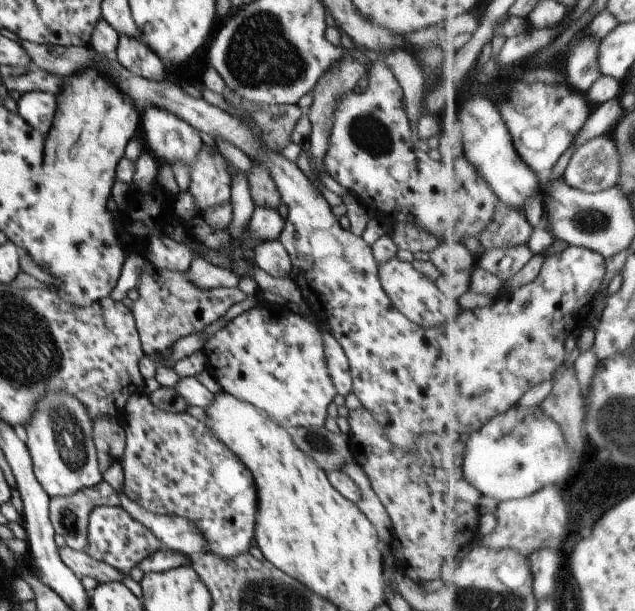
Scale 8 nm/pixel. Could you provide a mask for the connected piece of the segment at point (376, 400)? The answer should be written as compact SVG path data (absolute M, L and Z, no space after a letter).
M20 39L17 42L25 48L33 67L49 74L66 77L72 75L78 67L80 69L88 65L108 67L114 79L118 79L118 83L126 87L126 93L134 99L134 103L138 103L138 111L148 107L150 101L152 105L166 107L168 111L174 111L178 117L186 120L194 129L209 133L212 137L220 136L237 145L243 160L246 157L254 158L268 169L281 193L281 201L289 209L278 241L291 257L290 277L299 287L313 315L317 313L324 315L324 321L328 323L332 335L342 346L353 377L353 394L359 397L361 405L373 415L391 445L404 454L418 449L419 438L428 432L437 432L453 441L467 439L481 430L493 417L518 406L520 399L530 389L538 387L544 381L555 379L559 367L564 364L564 359L569 354L566 351L568 337L584 333L588 329L586 328L588 323L592 323L595 313L594 299L609 273L608 258L600 252L569 245L544 262L539 276L532 283L518 288L511 296L496 301L489 309L464 310L456 322L448 320L436 329L419 326L418 323L404 317L394 307L391 299L385 295L371 246L362 236L356 236L352 231L342 228L330 204L326 202L316 185L298 168L296 162L286 159L278 151L270 150L242 121L202 98L195 99L184 95L178 84L172 85L170 81L156 83L146 81L142 77L128 77L128 71L120 67L118 60L109 60L90 47L48 47L46 44L35 44Z

